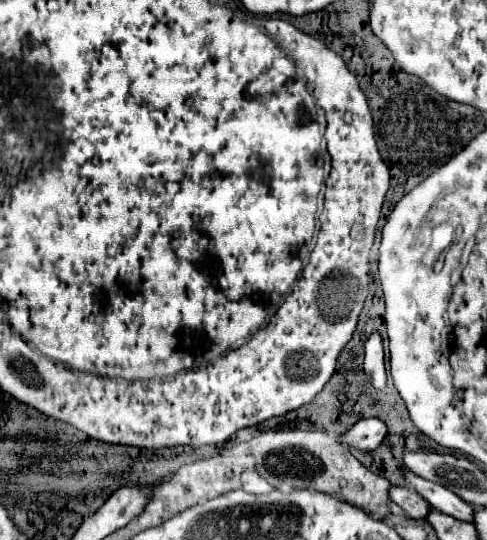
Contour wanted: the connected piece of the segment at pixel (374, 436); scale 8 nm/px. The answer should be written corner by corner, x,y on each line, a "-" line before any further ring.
362,418
358,420
348,434
342,438
346,446
354,446
358,450
376,450
388,436
388,428
380,418

